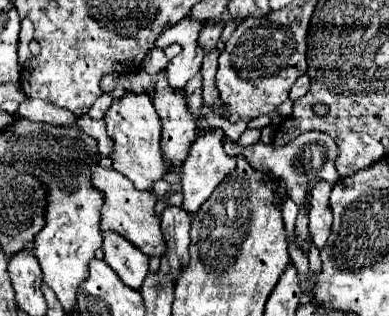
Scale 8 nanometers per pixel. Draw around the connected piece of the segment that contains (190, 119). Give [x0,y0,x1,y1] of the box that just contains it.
[152,75,196,167]

